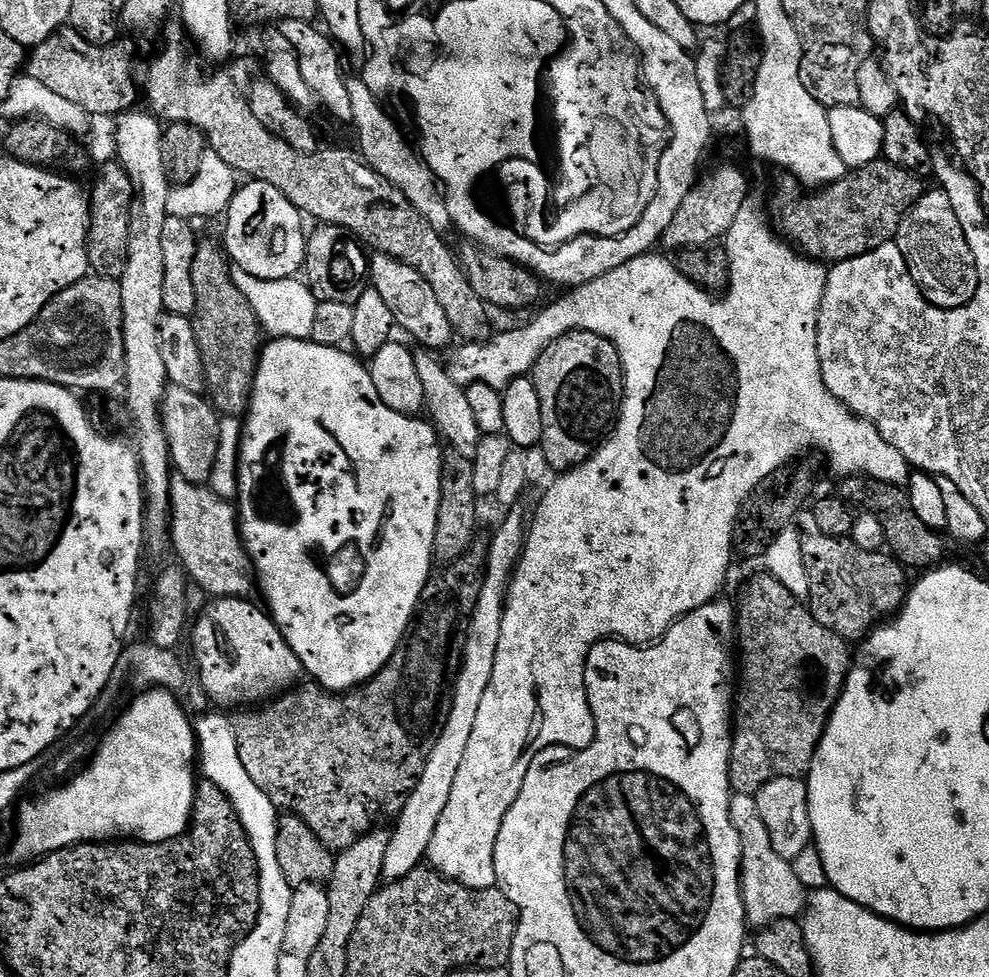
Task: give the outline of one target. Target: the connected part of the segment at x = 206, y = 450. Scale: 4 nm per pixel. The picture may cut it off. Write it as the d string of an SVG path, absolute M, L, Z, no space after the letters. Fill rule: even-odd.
M175 386L169 387L164 393L162 411L175 471L191 484L207 485L211 481L212 467L218 458L221 417L201 393L187 392L185 388Z

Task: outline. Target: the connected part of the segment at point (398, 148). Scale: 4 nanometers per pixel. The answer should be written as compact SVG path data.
M349 75L345 79L346 94L350 94L351 127L356 127L356 140L360 143L359 155L368 167L382 177L390 186L394 186L410 202L418 214L422 214L434 226L434 230L441 234L447 233L447 228L453 227L450 210L444 201L444 192L438 178L428 169L421 159L421 154L415 147L408 145L406 137L400 133L398 125L392 121L392 116L383 108L382 100L377 92L370 90L363 75Z

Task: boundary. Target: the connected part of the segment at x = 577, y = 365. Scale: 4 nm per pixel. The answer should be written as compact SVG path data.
M564 332L557 340L550 342L550 346L546 346L546 350L542 350L542 354L538 358L538 362L532 367L530 378L534 382L534 386L538 390L538 402L542 402L542 438L540 439L539 447L544 448L544 460L553 468L553 473L563 474L572 471L573 468L580 467L585 464L596 449L604 443L606 437L613 431L614 425L618 419L620 410L620 402L624 399L624 367L620 361L620 355L615 346L612 345L606 338L602 338L593 332Z

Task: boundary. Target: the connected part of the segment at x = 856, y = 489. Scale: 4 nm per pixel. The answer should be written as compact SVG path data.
M849 476L841 484L844 485L838 489L840 499L878 518L878 522L884 527L885 545L905 569L931 570L945 563L944 555L948 552L949 541L937 529L926 526L926 522L918 518L907 491L901 485L872 480L869 476Z

